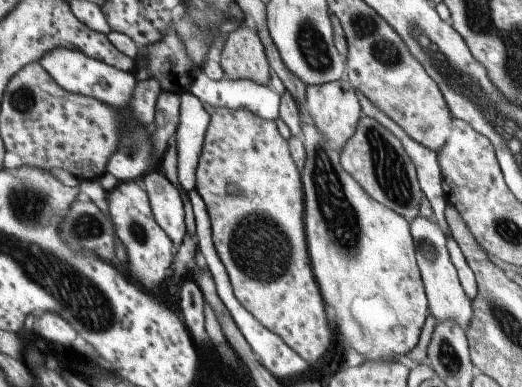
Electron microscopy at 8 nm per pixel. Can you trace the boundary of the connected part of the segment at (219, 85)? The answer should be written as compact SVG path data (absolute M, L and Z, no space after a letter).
M199 71L193 92L203 102L231 110L249 109L259 116L278 122L280 118L281 95L270 85L251 79L225 78L211 80L205 71Z

